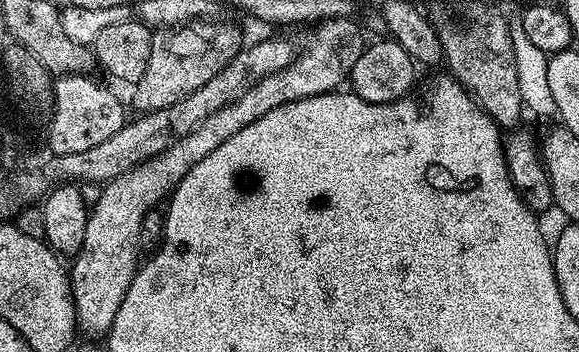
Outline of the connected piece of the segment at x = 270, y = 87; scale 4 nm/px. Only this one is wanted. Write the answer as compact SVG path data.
M326 18L323 22L318 23L312 29L315 31L312 32L307 47L304 50L302 47L296 53L294 60L285 68L265 76L253 88L249 88L249 92L245 92L245 96L241 96L233 104L213 112L213 116L209 116L201 125L193 128L193 132L189 132L189 136L177 140L165 152L141 163L140 166L126 170L119 178L114 178L112 182L108 182L102 187L100 199L97 200L95 206L90 207L87 216L85 240L77 253L73 255L72 262L75 263L70 263L69 266L71 295L75 301L75 317L78 329L82 333L84 330L87 334L103 336L111 329L113 320L117 316L117 308L121 308L121 300L125 300L125 292L129 288L131 278L141 265L139 229L141 220L145 220L145 212L156 209L170 195L176 184L187 175L189 168L193 168L193 164L197 164L202 158L209 156L209 152L213 152L213 148L225 144L225 140L229 140L229 136L237 136L237 132L241 132L241 128L245 128L261 116L265 116L265 112L273 112L273 108L286 102L296 102L302 98L312 98L318 94L338 91L342 87L339 85L342 82L344 85L350 79L353 64L357 64L357 56L361 56L365 45L365 39L363 39L363 34L359 31L357 23L358 21L349 18Z

